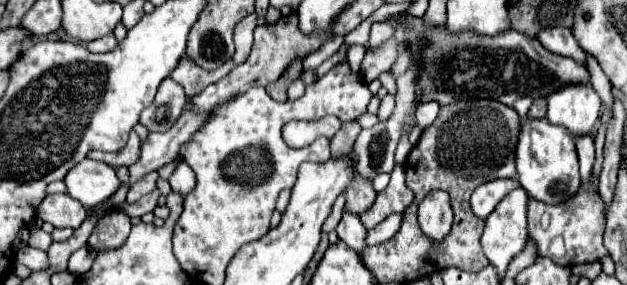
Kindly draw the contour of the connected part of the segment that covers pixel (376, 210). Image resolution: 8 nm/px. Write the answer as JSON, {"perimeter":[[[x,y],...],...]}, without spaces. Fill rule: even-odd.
{"perimeter":[[[397,165],[391,173],[389,185],[381,193],[377,193],[375,203],[371,205],[371,209],[367,213],[361,215],[361,221],[367,229],[373,229],[377,223],[381,223],[391,213],[405,211],[405,209],[399,209],[399,207],[409,207],[411,201],[413,201],[413,195],[411,195],[411,189],[405,185],[403,167]]]}

